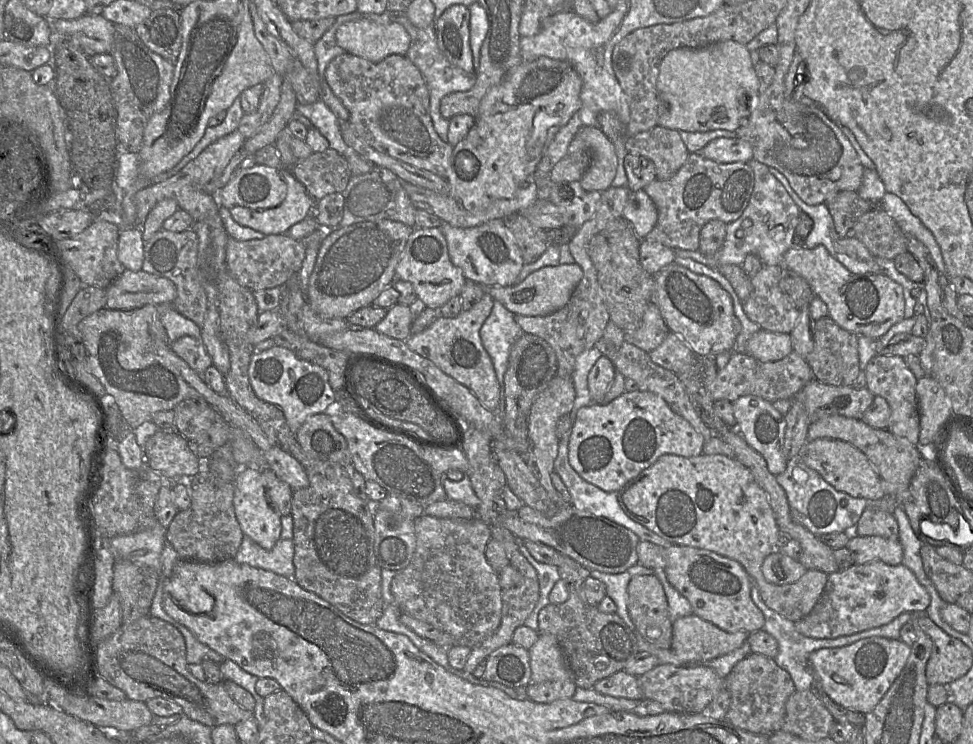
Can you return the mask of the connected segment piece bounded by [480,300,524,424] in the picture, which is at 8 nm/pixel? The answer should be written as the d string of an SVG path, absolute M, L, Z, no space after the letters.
M493 301L491 313L480 329L482 344L489 354L499 383L499 408L493 412L502 421L506 409L504 374L508 367L510 350L523 334L515 321L515 315L499 301Z

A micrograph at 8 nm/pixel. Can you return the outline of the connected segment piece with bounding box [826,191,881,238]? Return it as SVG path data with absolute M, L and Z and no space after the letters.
M842 191L830 197L826 201L826 204L833 218L835 230L838 236L841 238L846 238L858 220L865 213L871 211L875 207L875 204L881 203L872 203L870 201L866 201L859 196L858 192Z

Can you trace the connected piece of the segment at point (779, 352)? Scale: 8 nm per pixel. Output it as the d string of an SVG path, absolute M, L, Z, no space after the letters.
M760 329L747 342L746 353L762 362L779 361L793 350L791 334Z

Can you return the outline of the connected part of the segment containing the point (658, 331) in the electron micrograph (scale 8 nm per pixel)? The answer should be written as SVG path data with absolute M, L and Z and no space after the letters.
M651 302L638 328L624 333L624 341L649 353L663 342L669 332L659 308Z

